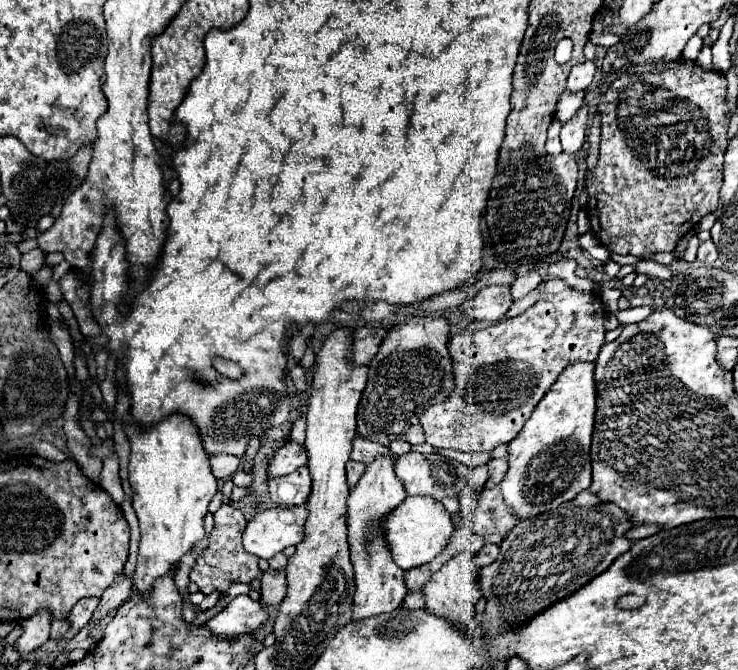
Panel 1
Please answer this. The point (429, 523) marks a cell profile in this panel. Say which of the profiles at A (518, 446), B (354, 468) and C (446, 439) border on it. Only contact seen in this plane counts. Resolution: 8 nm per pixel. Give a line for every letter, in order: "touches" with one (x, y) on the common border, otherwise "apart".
A: apart
B: apart
C: apart

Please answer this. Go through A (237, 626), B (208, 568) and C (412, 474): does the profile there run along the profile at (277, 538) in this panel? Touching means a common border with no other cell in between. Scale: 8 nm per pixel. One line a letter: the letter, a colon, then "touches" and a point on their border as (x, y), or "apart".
A: apart
B: touches (244, 546)
C: apart

